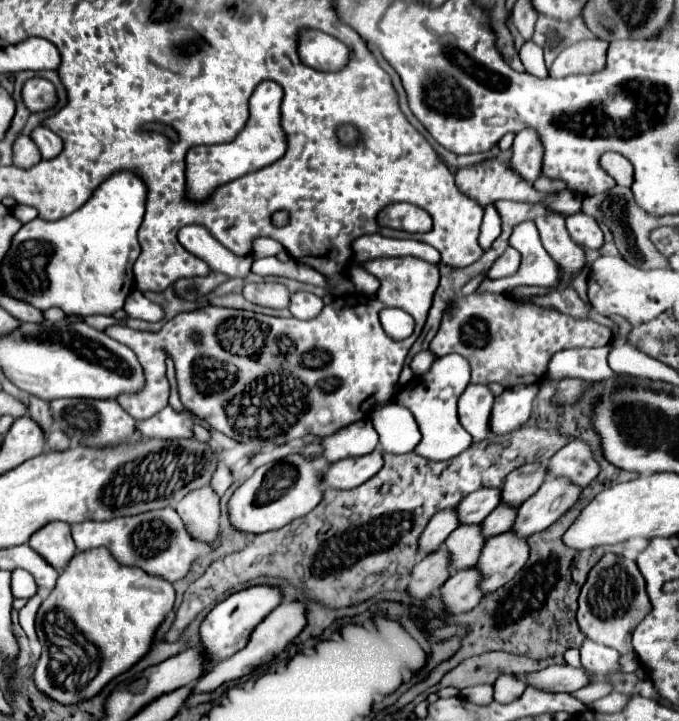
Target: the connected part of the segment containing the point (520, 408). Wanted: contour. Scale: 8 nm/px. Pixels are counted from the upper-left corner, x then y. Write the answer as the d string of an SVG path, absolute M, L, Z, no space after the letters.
M521 384L515 388L507 388L501 396L495 398L493 412L489 418L493 434L507 434L511 430L521 428L531 414L531 406L537 398L537 384Z

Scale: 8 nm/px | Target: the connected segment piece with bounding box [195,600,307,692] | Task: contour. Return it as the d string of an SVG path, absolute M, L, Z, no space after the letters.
M293 600L293 602L283 602L279 604L251 634L251 640L249 644L237 652L235 656L231 656L229 660L223 660L223 662L217 662L213 668L209 668L209 672L205 672L205 676L197 682L195 686L195 692L211 692L215 690L217 686L221 686L223 682L227 680L235 680L235 678L241 678L245 674L249 674L253 668L257 666L263 666L267 662L271 662L279 652L285 650L285 646L289 642L293 642L301 630L307 626L307 602L303 600Z

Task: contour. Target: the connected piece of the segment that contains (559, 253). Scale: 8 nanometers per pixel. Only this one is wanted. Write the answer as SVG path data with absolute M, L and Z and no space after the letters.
M551 214L551 216L539 216L535 220L535 226L539 230L543 248L549 252L549 256L559 264L559 268L573 276L579 268L585 266L585 254L583 250L569 238L565 228L565 216Z

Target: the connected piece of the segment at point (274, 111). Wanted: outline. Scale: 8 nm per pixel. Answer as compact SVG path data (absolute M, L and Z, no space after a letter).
M273 81L260 83L249 100L249 110L251 110L249 122L233 142L217 146L197 146L189 150L185 198L203 202L221 184L227 184L253 170L261 170L285 154L287 142L285 142L285 130L281 128L281 100L283 100L283 89L279 84Z

